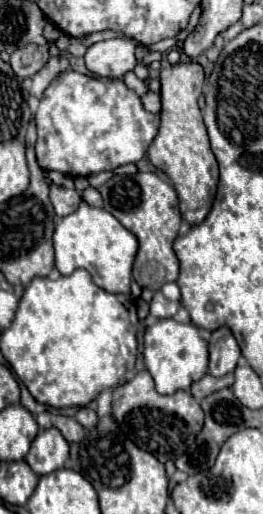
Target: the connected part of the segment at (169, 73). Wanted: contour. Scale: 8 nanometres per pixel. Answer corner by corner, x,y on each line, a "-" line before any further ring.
197,62
175,64
161,68
161,100
163,108
159,112
159,130
149,146
149,158
155,168
165,172
179,194
181,216
189,224
199,224
205,220
207,212
217,194
219,166
209,148
209,136
197,106
203,86
203,68

